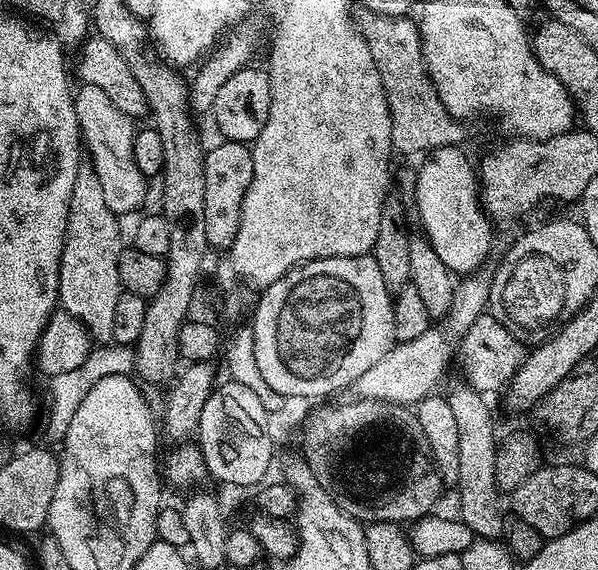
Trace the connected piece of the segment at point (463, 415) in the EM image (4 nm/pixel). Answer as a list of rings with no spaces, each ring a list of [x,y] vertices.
[[[460,385],[446,392],[457,424],[458,456],[457,473],[459,482],[459,511],[462,521],[469,525],[472,533],[480,539],[502,540],[505,535],[505,519],[499,516],[501,492],[495,485],[494,469],[498,446],[495,437],[495,423],[491,420],[491,407],[486,403],[484,392],[474,391],[469,386]]]

